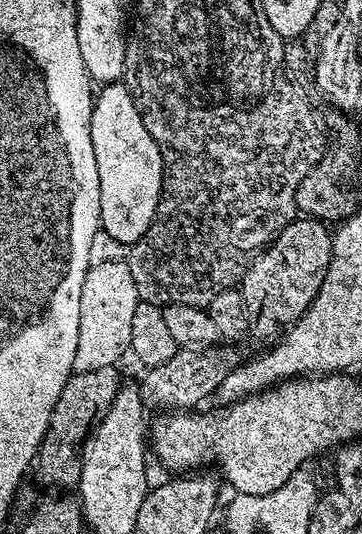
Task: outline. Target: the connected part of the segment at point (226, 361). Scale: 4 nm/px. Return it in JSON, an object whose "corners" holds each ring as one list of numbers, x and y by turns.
{"corners":[[179,347,176,348,173,359,147,369,143,381,138,382,144,410,191,411,202,406,199,404,214,394,216,387,225,379,225,375,229,375,233,367,230,351,219,348,211,347,206,351,200,351,195,347]]}

